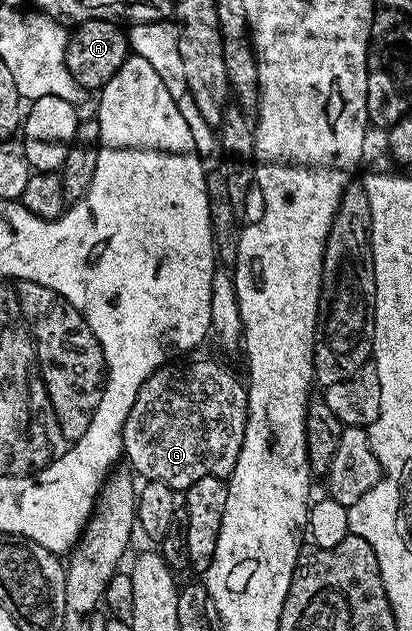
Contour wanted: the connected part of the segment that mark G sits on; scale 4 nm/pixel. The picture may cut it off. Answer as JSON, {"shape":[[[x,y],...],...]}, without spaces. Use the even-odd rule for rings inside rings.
{"shape":[[[190,363],[187,367],[163,365],[152,372],[144,381],[136,401],[122,426],[122,449],[125,462],[131,472],[137,473],[143,480],[166,483],[175,493],[184,493],[200,477],[214,475],[226,479],[240,457],[244,445],[244,429],[248,397],[243,380],[238,380],[226,367],[218,363]]]}

